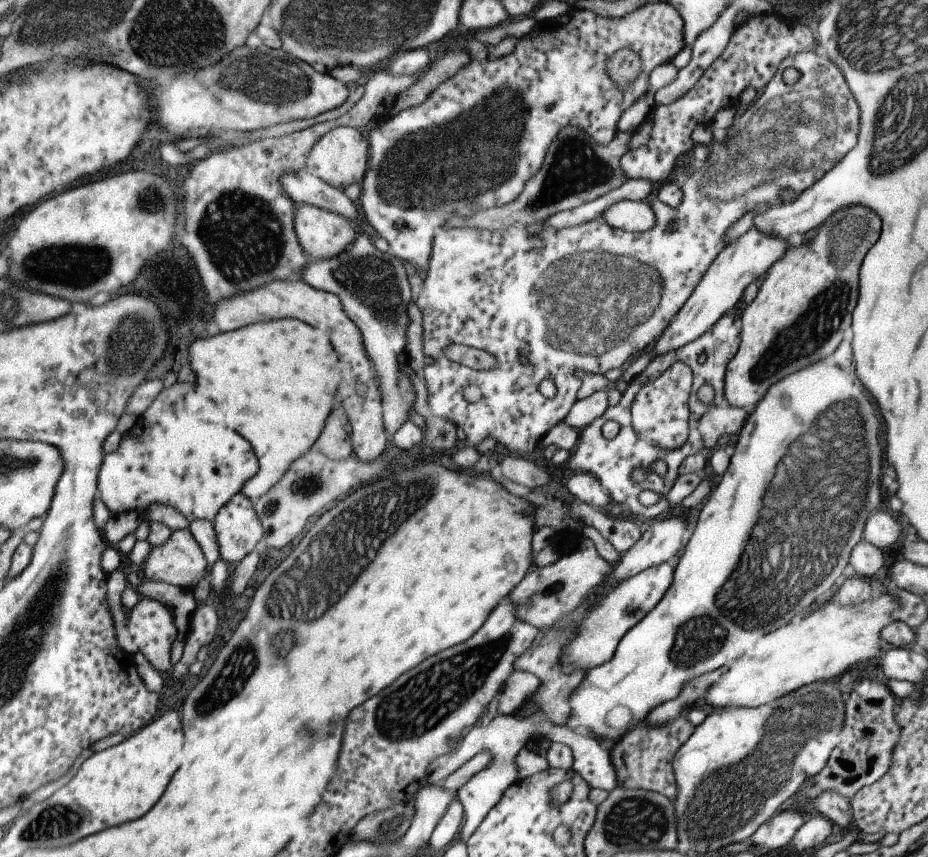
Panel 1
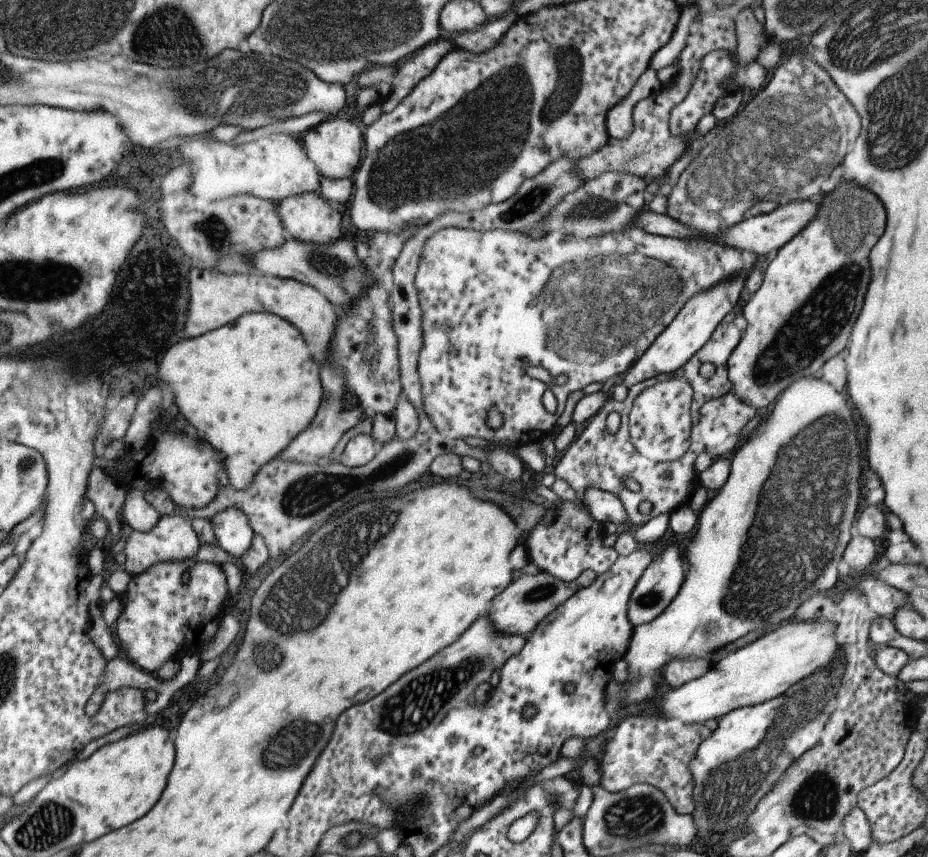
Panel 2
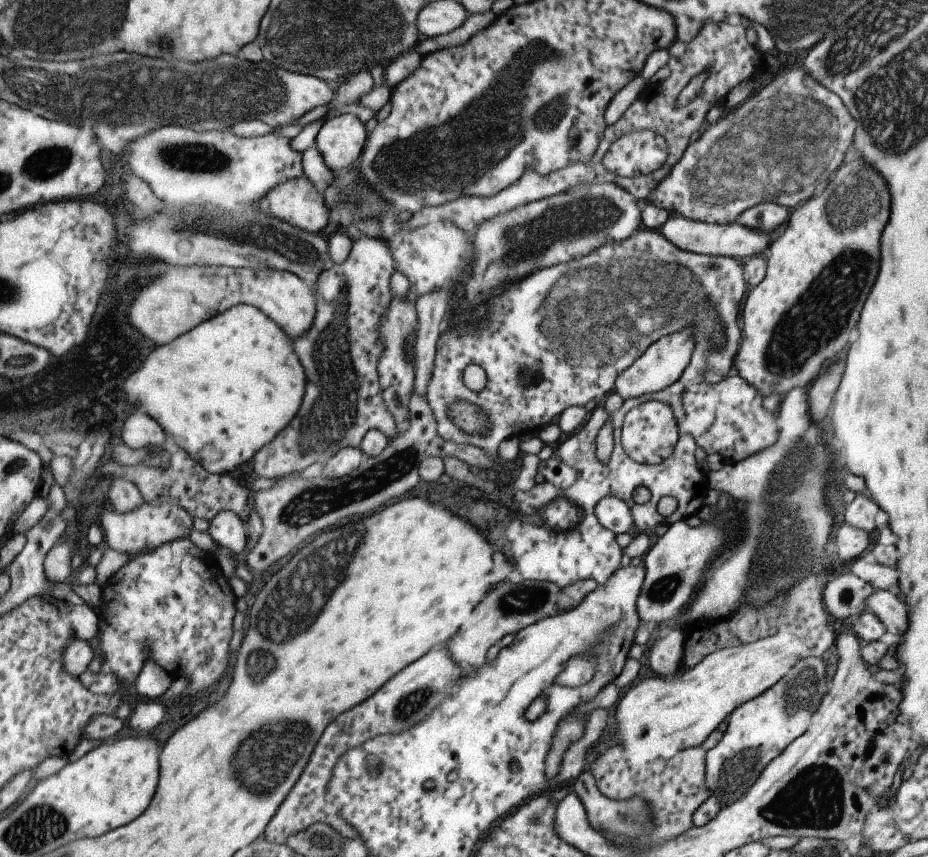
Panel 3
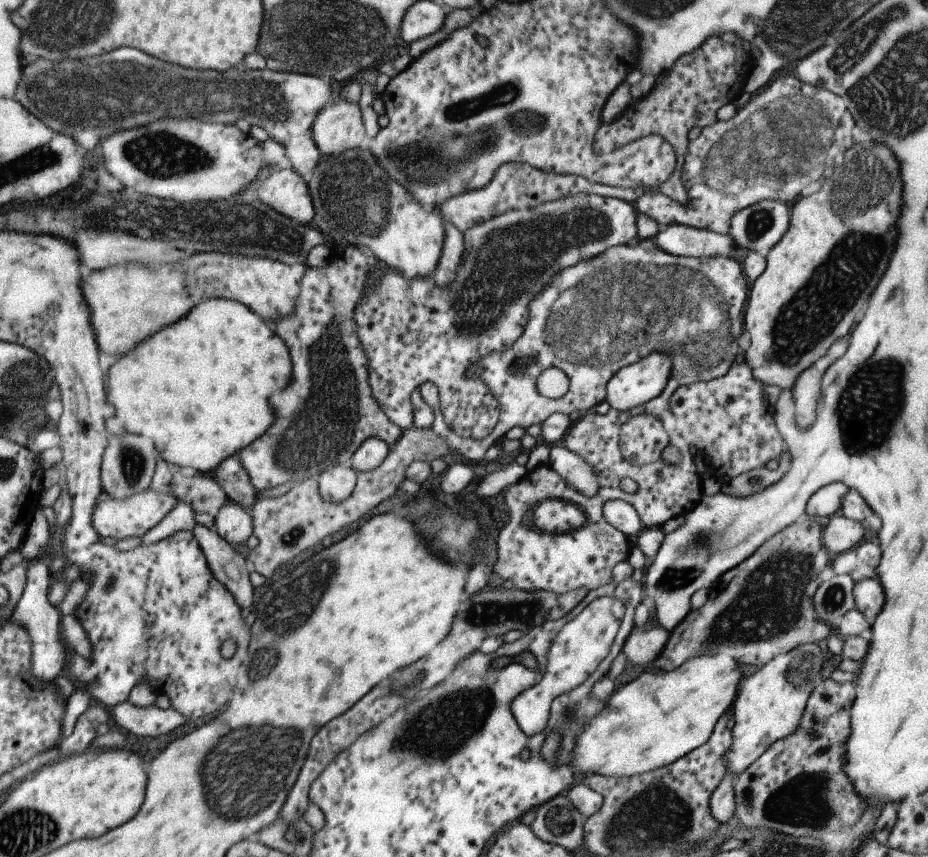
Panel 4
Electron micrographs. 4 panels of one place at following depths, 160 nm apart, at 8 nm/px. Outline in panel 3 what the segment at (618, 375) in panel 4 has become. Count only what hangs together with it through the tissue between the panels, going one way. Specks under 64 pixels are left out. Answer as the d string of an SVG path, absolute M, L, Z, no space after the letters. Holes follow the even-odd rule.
M683 327L678 331L658 338L651 346L646 348L646 351L629 368L626 368L614 380L612 392L619 394L624 401L642 394L656 393L668 387L678 379L683 369L689 364L693 349L694 336L689 327Z

